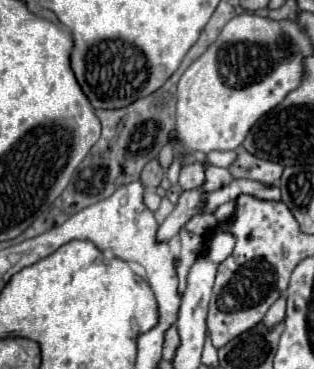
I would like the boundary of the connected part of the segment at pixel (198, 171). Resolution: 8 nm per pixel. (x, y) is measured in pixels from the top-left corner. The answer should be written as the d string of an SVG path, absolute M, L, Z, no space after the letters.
M192 162L192 164L182 166L182 170L180 170L180 180L178 180L180 190L202 188L204 182L206 182L206 166L204 166L204 164Z

